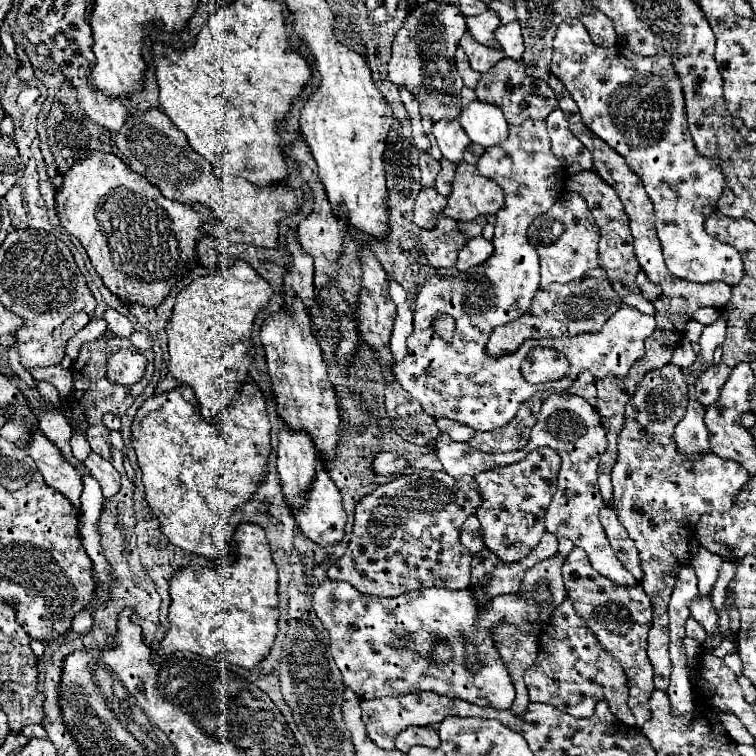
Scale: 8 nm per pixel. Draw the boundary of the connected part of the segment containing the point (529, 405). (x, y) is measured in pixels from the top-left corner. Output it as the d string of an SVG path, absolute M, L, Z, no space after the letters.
M537 392L533 398L523 402L515 414L515 418L489 432L475 432L475 436L469 440L469 446L481 450L481 452L511 452L521 450L529 440L529 430L535 424L535 418L539 414L539 408L549 392Z

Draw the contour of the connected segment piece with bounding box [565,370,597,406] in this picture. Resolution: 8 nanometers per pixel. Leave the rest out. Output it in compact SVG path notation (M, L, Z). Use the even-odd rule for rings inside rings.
M583 370L583 372L575 378L575 382L571 384L571 388L567 388L565 392L567 392L567 394L581 396L581 398L585 398L591 406L595 406L597 392L595 392L595 378L593 378L593 374L587 372L587 370Z

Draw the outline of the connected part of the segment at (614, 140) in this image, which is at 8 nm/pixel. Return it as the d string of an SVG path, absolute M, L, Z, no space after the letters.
M565 20L563 24L559 24L553 38L551 74L555 74L565 84L565 88L577 102L585 126L595 136L605 140L615 152L619 152L629 168L643 180L643 186L655 208L655 228L669 272L691 282L721 280L729 286L737 284L743 278L743 262L739 252L729 244L711 238L703 228L703 222L711 212L715 212L717 200L725 188L725 174L721 168L723 160L697 152L687 128L683 88L677 72L671 66L671 56L655 54L651 58L643 58L641 54L635 54L619 44L611 48L595 46L579 20Z

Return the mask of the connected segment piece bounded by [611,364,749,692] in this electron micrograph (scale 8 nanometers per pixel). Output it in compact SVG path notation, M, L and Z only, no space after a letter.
M675 364L651 370L639 380L633 398L625 406L625 426L617 436L617 462L611 470L615 494L613 508L639 550L643 568L639 584L653 604L647 654L655 670L655 688L663 692L669 688L673 668L669 658L667 604L679 570L689 564L689 538L701 514L715 510L727 512L749 480L747 470L739 462L723 460L715 454L703 460L685 460L679 456L673 430L687 408L687 392L685 372Z

